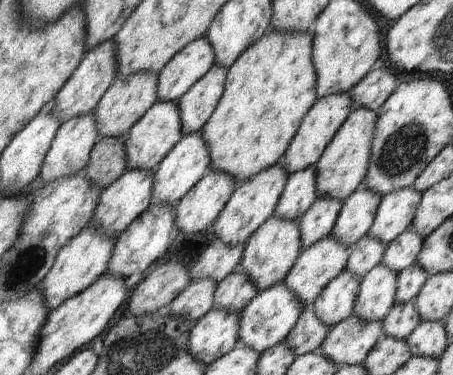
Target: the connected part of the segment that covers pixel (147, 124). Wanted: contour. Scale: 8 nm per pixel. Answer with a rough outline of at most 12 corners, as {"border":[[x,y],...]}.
{"border":[[176,102],[127,132],[127,169],[154,171],[184,136]]}

